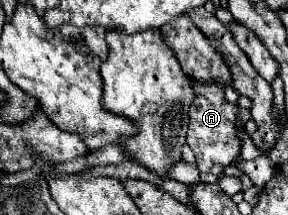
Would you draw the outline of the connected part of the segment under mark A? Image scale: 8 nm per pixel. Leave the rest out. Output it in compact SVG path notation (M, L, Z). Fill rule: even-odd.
M192 77L190 79L190 85L194 89L194 101L192 101L192 107L188 111L188 117L190 117L190 123L188 123L188 147L194 151L196 155L196 167L200 173L210 173L214 165L220 165L220 167L226 167L234 161L234 157L240 153L240 135L236 135L236 111L240 111L238 105L232 105L224 99L224 87L216 87L216 83L208 83L208 87L200 87L200 83L192 83Z

